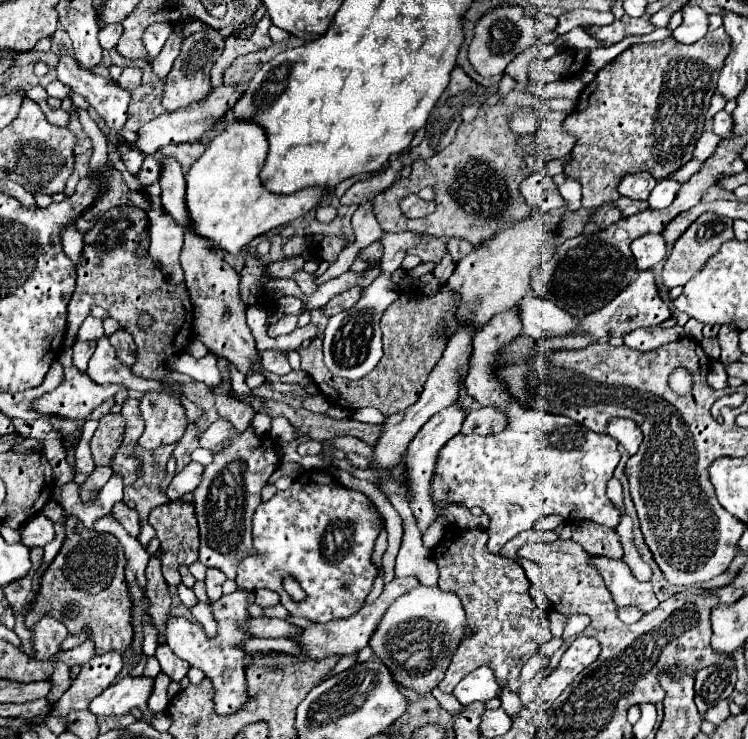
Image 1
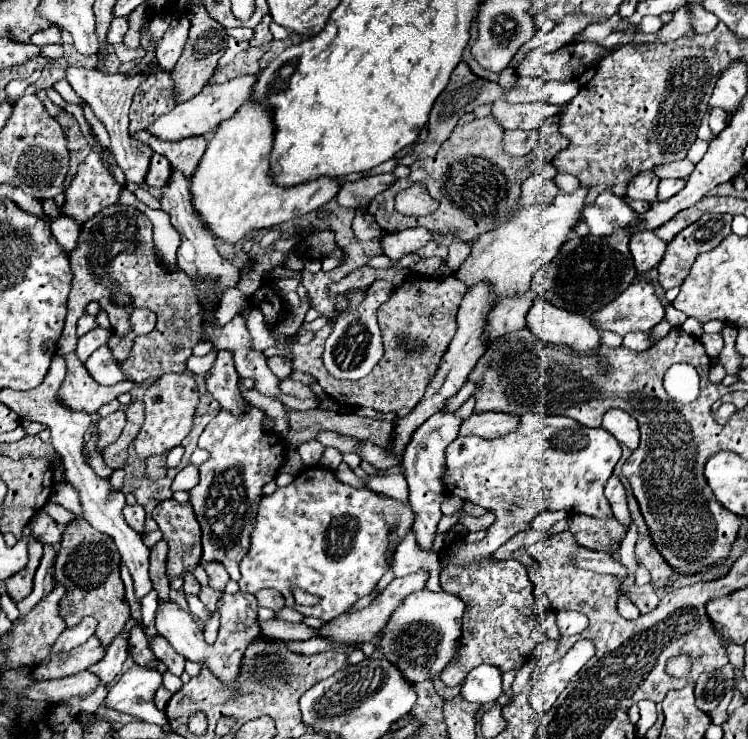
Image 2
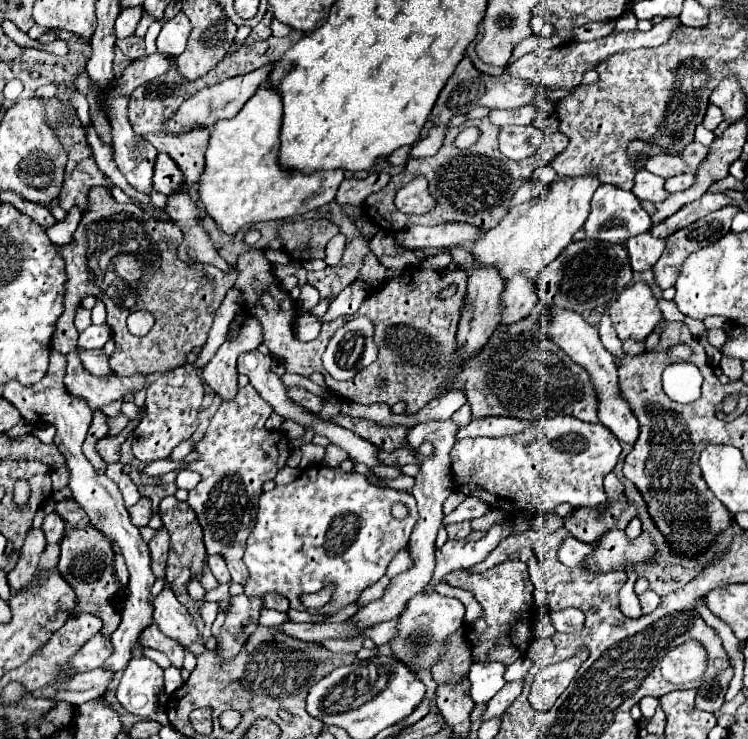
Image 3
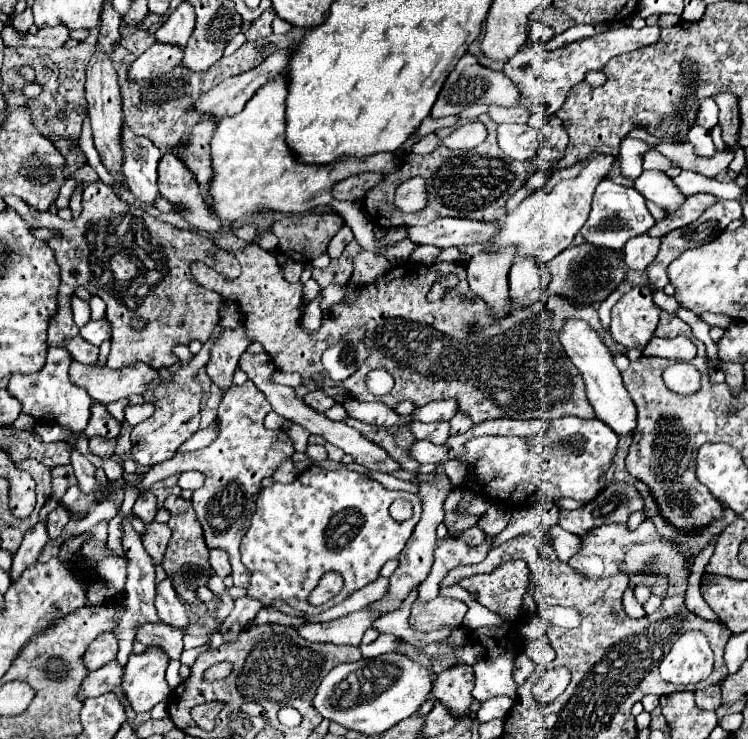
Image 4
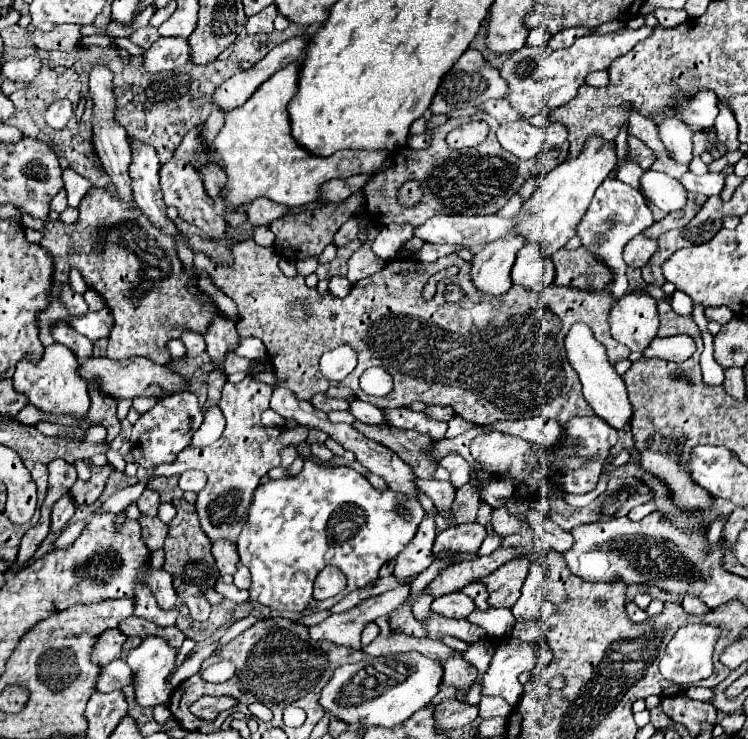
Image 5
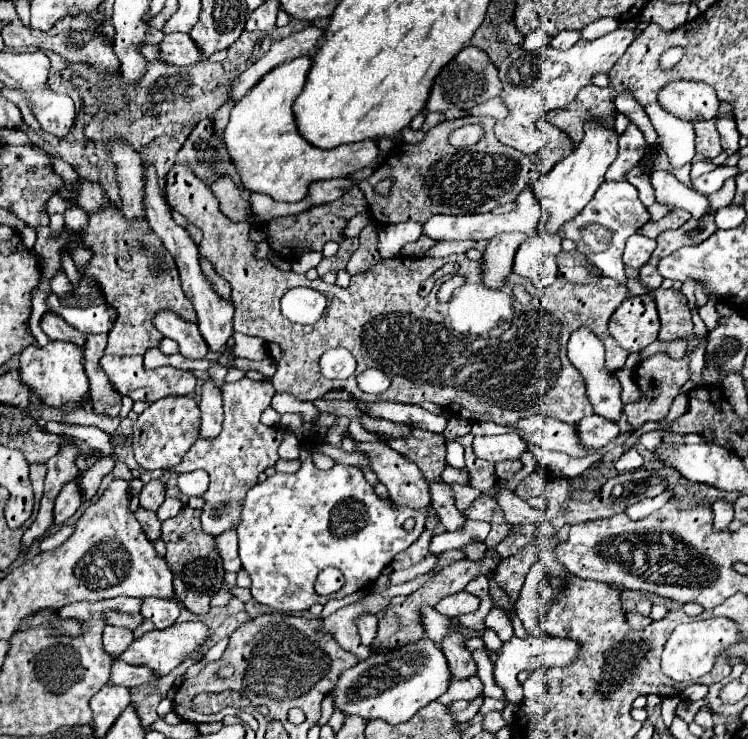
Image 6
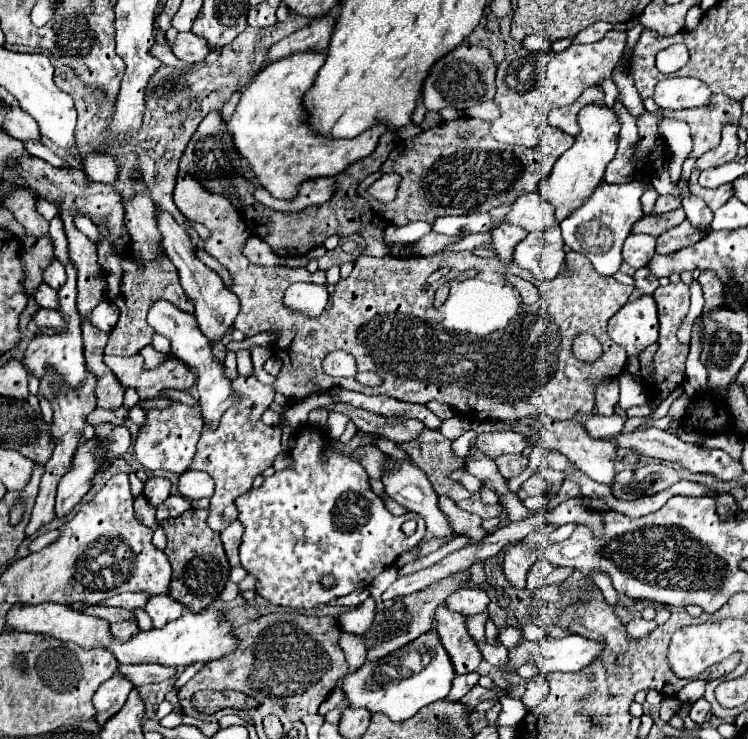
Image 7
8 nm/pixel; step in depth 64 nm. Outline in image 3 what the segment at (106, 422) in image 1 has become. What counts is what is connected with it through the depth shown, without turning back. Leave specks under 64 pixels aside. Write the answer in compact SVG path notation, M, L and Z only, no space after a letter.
M118 414L114 418L108 418L108 428L110 430L108 430L106 436L116 436L118 432L122 432L126 428L126 424L128 424L128 418L124 414Z

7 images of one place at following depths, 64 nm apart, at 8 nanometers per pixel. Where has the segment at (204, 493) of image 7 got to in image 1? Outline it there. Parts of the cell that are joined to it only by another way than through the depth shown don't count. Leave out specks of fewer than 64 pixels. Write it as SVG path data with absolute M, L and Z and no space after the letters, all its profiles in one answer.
M190 462L188 466L184 466L176 476L174 480L170 482L166 494L168 494L168 500L170 502L176 502L180 500L184 494L188 492L194 492L200 484L200 478L204 474L204 466L198 464L198 462Z

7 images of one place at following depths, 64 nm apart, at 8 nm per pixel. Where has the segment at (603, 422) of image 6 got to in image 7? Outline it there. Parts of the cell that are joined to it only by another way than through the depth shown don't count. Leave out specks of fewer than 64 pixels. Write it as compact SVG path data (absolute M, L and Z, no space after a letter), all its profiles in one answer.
M594 414L592 418L588 418L584 422L584 428L586 428L588 436L592 436L594 440L604 440L604 438L612 438L612 436L620 434L624 428L624 420L618 414L614 414L614 416Z

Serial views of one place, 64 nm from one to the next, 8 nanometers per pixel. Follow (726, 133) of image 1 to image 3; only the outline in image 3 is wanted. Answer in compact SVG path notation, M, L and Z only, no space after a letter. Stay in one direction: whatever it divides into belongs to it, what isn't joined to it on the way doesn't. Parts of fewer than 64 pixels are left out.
M708 104L708 112L706 112L706 116L704 116L704 126L706 126L708 130L716 130L722 120L724 120L724 116L722 116L720 108L716 108L714 104Z

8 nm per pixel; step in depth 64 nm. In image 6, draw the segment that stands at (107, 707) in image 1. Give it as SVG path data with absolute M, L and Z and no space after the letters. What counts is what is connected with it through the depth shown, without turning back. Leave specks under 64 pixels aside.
M190 620L190 622L184 622L184 624L174 624L166 630L152 630L152 632L146 632L140 640L132 642L130 648L126 652L122 652L120 658L126 660L132 666L146 666L152 672L156 672L156 678L162 678L172 668L176 668L188 654L200 652L198 648L206 640L206 630L208 628L202 624L202 620Z

